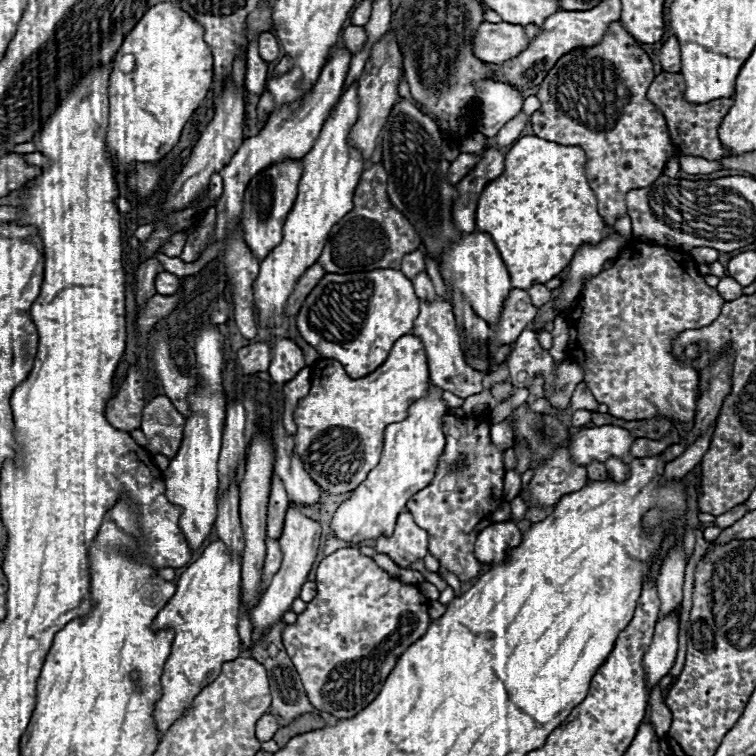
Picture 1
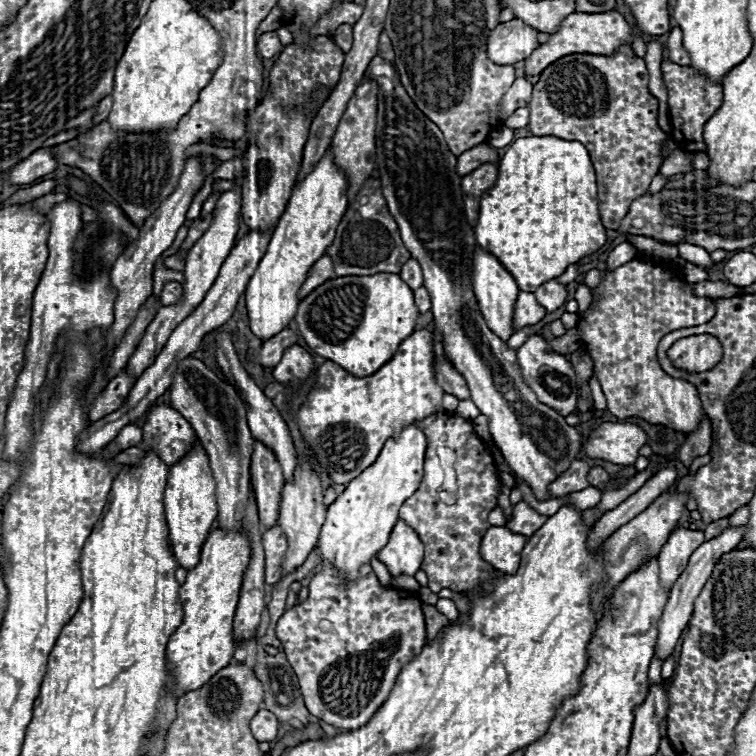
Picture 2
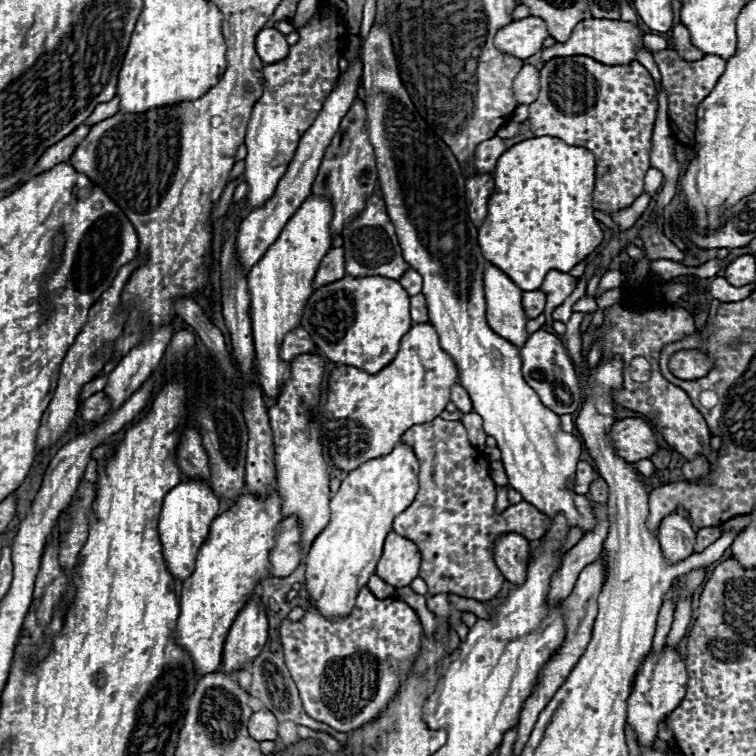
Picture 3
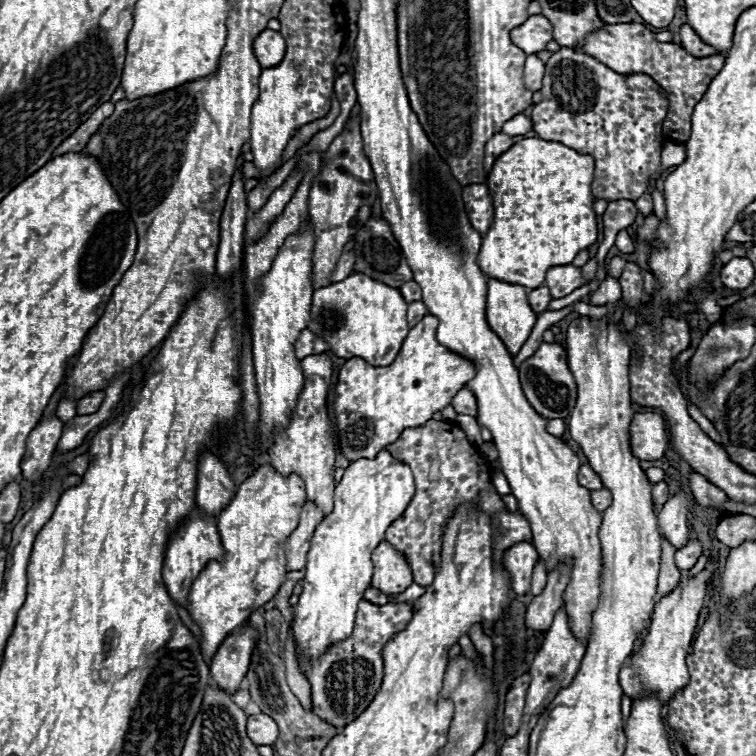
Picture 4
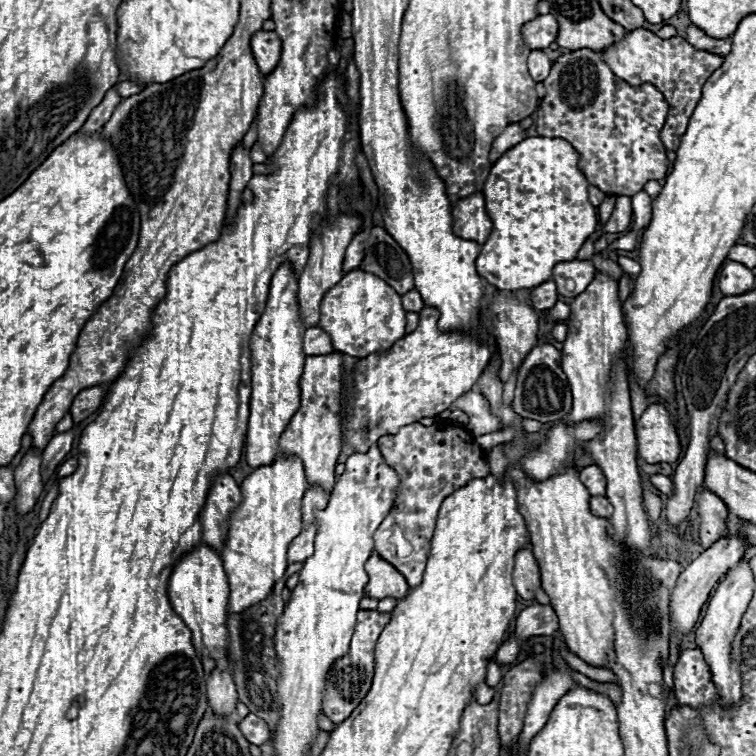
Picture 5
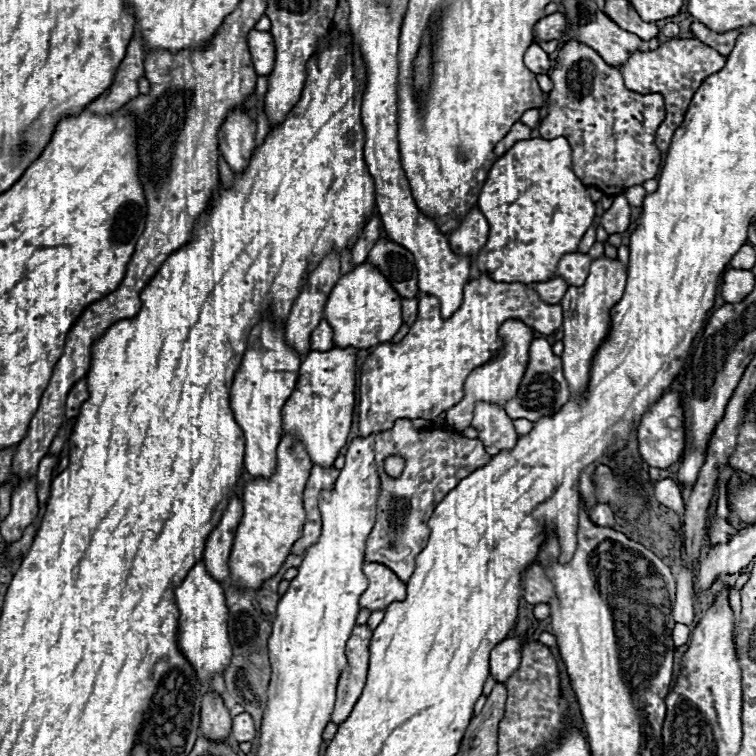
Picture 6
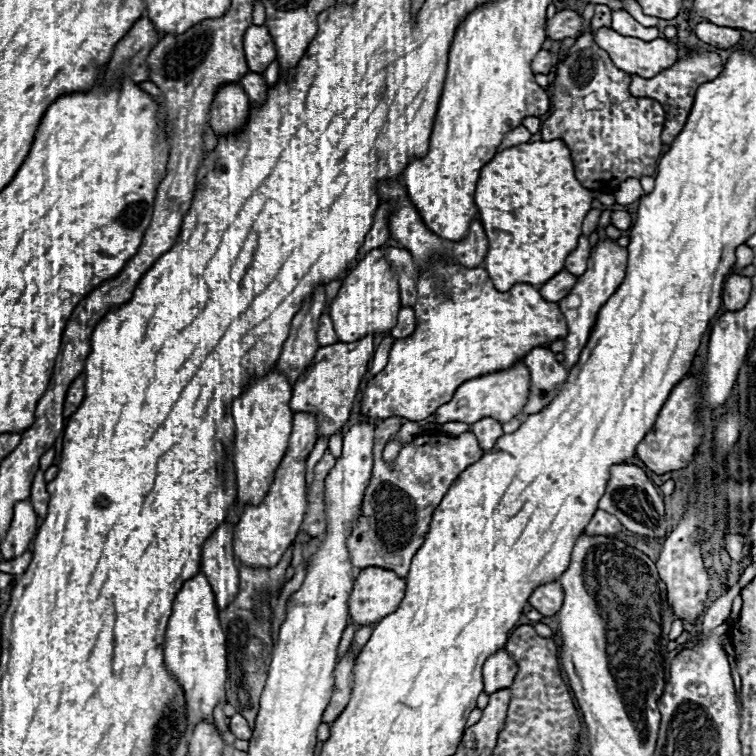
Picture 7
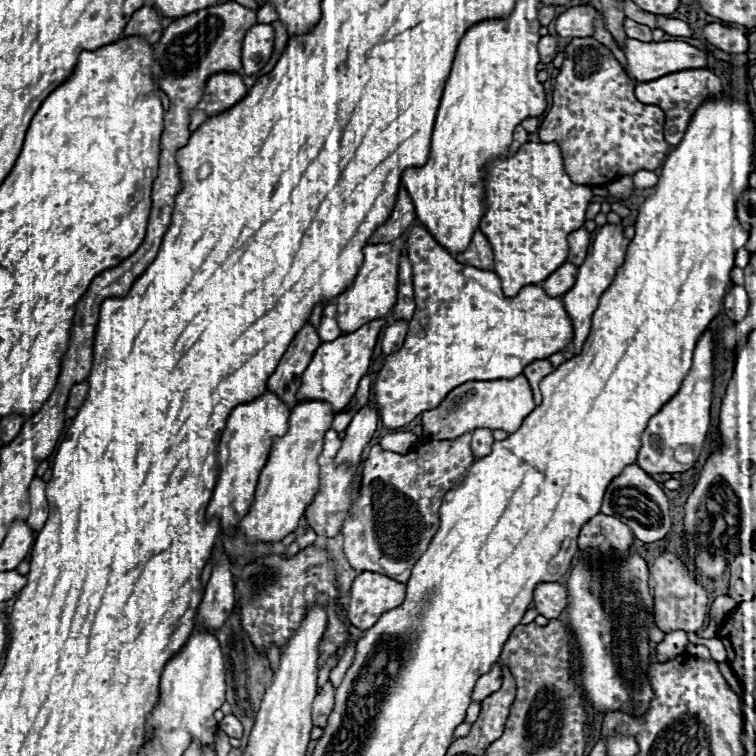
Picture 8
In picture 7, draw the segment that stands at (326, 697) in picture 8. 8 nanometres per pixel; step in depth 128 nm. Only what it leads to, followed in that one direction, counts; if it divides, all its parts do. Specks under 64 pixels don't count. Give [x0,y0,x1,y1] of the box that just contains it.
[322,654,354,724]

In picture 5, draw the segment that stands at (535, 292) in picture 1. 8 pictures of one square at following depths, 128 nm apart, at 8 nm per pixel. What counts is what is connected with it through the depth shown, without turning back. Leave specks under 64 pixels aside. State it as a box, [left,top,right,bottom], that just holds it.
[552,260,594,298]

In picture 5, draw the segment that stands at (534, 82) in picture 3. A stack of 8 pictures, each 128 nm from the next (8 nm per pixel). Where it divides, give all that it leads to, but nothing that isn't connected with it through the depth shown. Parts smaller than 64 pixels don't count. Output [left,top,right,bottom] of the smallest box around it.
[528,50,552,82]

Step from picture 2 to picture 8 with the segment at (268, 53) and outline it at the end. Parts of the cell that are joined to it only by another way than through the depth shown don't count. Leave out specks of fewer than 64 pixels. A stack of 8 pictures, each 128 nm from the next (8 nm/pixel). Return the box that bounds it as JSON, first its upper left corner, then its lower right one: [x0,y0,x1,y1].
[242,24,274,74]

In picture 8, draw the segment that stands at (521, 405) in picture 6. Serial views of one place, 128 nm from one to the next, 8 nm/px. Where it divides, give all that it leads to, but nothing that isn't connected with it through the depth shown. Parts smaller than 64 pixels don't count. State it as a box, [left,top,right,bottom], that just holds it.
[524,360,554,404]

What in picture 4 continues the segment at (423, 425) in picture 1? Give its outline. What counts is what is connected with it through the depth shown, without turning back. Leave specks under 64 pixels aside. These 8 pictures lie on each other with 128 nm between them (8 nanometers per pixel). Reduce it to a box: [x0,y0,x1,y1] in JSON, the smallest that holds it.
[292,450,414,660]

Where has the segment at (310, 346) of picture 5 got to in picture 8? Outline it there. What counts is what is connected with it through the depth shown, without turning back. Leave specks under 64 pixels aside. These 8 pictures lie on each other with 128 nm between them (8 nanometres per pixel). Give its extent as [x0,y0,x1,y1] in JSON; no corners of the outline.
[318,302,344,342]

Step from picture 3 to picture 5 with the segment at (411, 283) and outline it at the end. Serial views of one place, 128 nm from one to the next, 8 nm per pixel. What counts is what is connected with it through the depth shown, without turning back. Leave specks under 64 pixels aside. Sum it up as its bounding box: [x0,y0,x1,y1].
[402,290,424,312]

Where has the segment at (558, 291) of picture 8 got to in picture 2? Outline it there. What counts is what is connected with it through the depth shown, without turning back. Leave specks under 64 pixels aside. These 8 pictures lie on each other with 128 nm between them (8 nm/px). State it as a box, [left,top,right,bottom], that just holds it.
[514,292,546,330]

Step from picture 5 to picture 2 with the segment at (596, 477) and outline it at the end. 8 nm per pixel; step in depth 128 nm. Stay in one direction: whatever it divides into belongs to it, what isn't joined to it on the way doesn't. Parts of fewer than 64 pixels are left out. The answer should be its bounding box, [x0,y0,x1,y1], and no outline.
[548,460,590,496]

